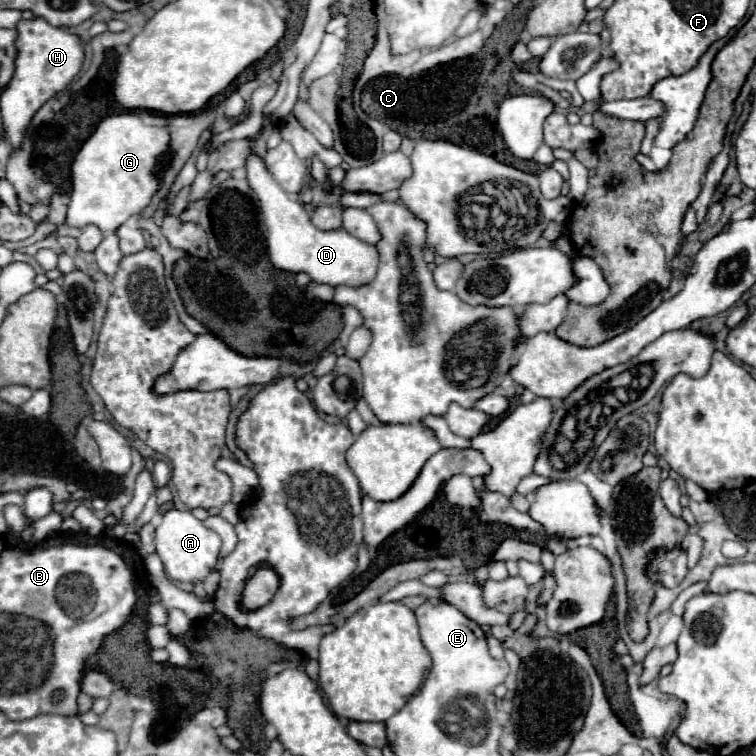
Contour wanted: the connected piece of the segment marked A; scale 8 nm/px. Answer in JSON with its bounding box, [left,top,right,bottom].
[154,510,220,582]

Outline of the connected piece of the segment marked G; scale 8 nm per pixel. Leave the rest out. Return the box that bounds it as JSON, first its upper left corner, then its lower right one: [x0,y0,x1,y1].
[66,112,170,232]

